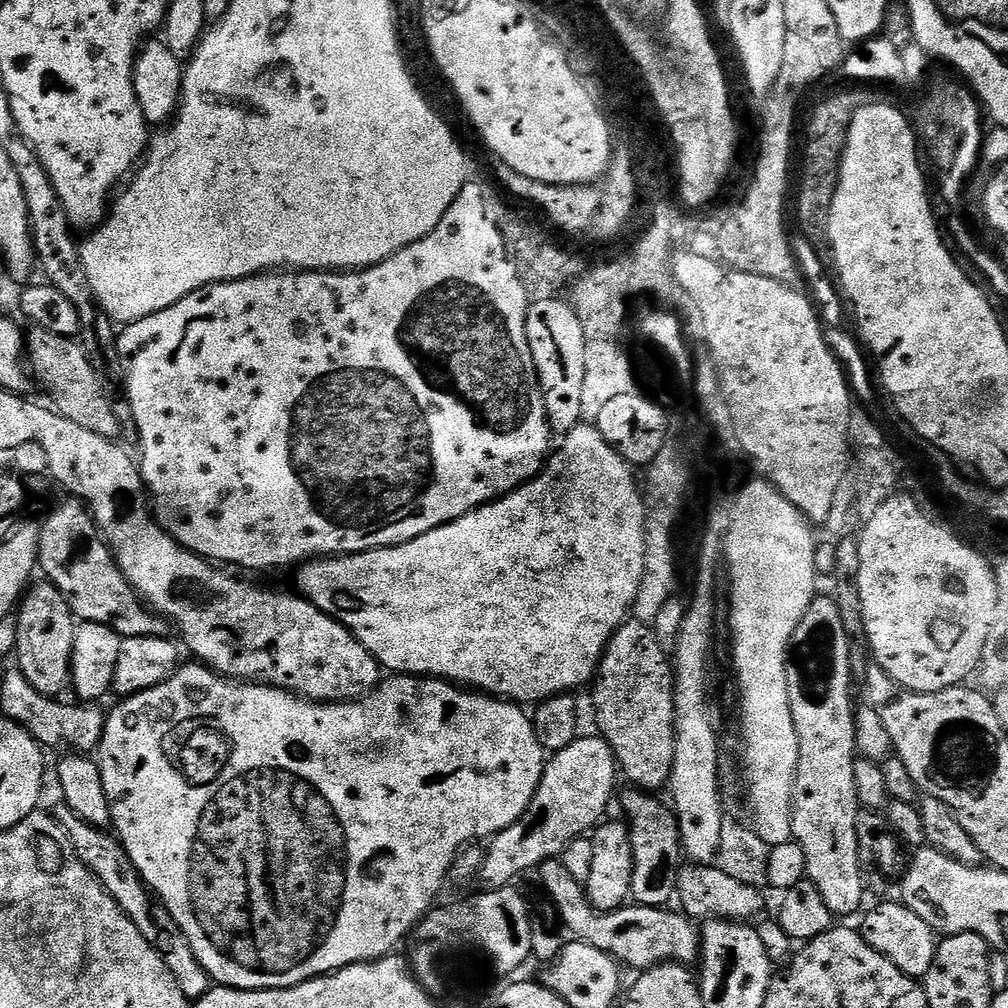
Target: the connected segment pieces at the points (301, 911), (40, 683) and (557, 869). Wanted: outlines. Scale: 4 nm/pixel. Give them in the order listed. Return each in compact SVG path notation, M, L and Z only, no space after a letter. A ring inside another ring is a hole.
M199 662L191 663L185 668L184 665L177 667L171 678L165 680L163 684L154 686L150 690L142 690L133 696L123 697L119 701L120 705L112 713L110 711L107 713L104 733L98 749L98 763L102 774L102 786L106 786L106 798L110 802L112 811L111 827L120 843L124 845L124 849L128 851L132 865L138 869L140 877L155 893L158 900L160 895L159 903L168 909L168 913L172 915L174 922L190 942L200 965L207 970L217 985L226 988L244 988L248 992L258 992L266 988L293 988L302 982L313 980L315 976L326 976L329 972L336 972L339 968L345 968L351 964L370 964L374 960L383 960L385 956L395 953L399 949L396 947L399 944L401 946L405 937L432 911L437 903L436 895L443 890L444 880L446 884L449 879L448 871L457 854L466 845L487 841L509 828L514 822L525 819L540 780L544 777L546 751L535 737L533 717L521 705L503 698L481 694L475 690L465 690L439 678L417 679L407 674L392 674L381 679L374 691L359 700L349 700L343 704L321 704L306 700L294 692L287 692L285 688L274 688L271 684L259 682L237 682L227 676L221 676L220 673L212 671L211 668Z
M41 582L36 589L23 597L18 608L20 625L14 632L14 652L18 670L44 696L59 697L59 692L69 691L72 678L72 651L78 621L73 616L66 598L56 587ZM33 591L33 592L32 592ZM32 592L32 593L31 593Z
M559 859L545 860L538 869L540 884L544 887L546 900L556 908L559 923L568 927L572 940L594 946L621 965L647 970L657 964L675 962L691 965L700 955L700 934L697 925L680 910L667 912L667 907L646 908L625 906L612 912L599 912L588 900L585 885L572 877L570 870Z

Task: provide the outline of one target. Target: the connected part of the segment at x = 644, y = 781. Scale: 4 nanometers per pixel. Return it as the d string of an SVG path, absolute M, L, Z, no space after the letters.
M629 619L608 643L608 649L600 660L600 667L594 677L592 704L596 707L596 724L599 735L610 745L616 755L621 773L628 775L629 785L640 790L664 788L672 777L674 746L676 745L676 711L674 710L674 668L665 645L656 637L655 631L640 620Z

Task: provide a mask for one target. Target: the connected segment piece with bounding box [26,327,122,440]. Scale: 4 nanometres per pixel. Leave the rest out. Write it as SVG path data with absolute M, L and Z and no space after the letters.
M33 327L26 336L26 363L31 375L40 379L40 384L52 395L51 403L70 422L102 434L102 438L116 440L122 429L114 414L113 397L104 389L101 373L92 365L89 352L83 343L70 336L50 334L50 330Z

